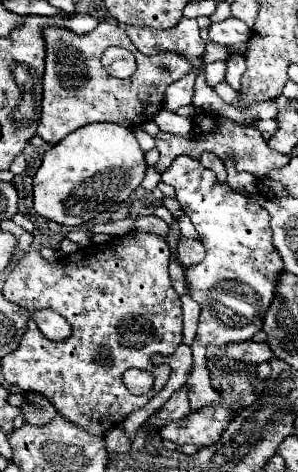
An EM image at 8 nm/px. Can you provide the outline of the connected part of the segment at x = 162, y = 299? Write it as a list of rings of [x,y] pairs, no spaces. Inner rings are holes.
[[[131,231],[107,243],[79,249],[77,253],[65,255],[57,261],[45,261],[39,251],[29,251],[7,275],[1,293],[5,295],[5,299],[27,311],[53,309],[69,321],[73,333],[63,343],[53,343],[45,339],[39,333],[37,323],[29,321],[27,333],[23,335],[19,349],[1,359],[1,375],[9,387],[45,395],[53,403],[57,413],[67,421],[75,423],[77,427],[89,431],[91,435],[103,437],[111,427],[119,425],[129,413],[147,405],[147,401],[165,387],[171,375],[171,367],[167,363],[155,365],[151,357],[155,353],[165,357],[175,353],[177,345],[181,345],[183,317],[179,295],[171,287],[169,279],[169,247],[165,241],[159,241],[159,237]],[[131,367],[149,371],[155,377],[151,393],[133,395],[127,391],[121,377]]]

